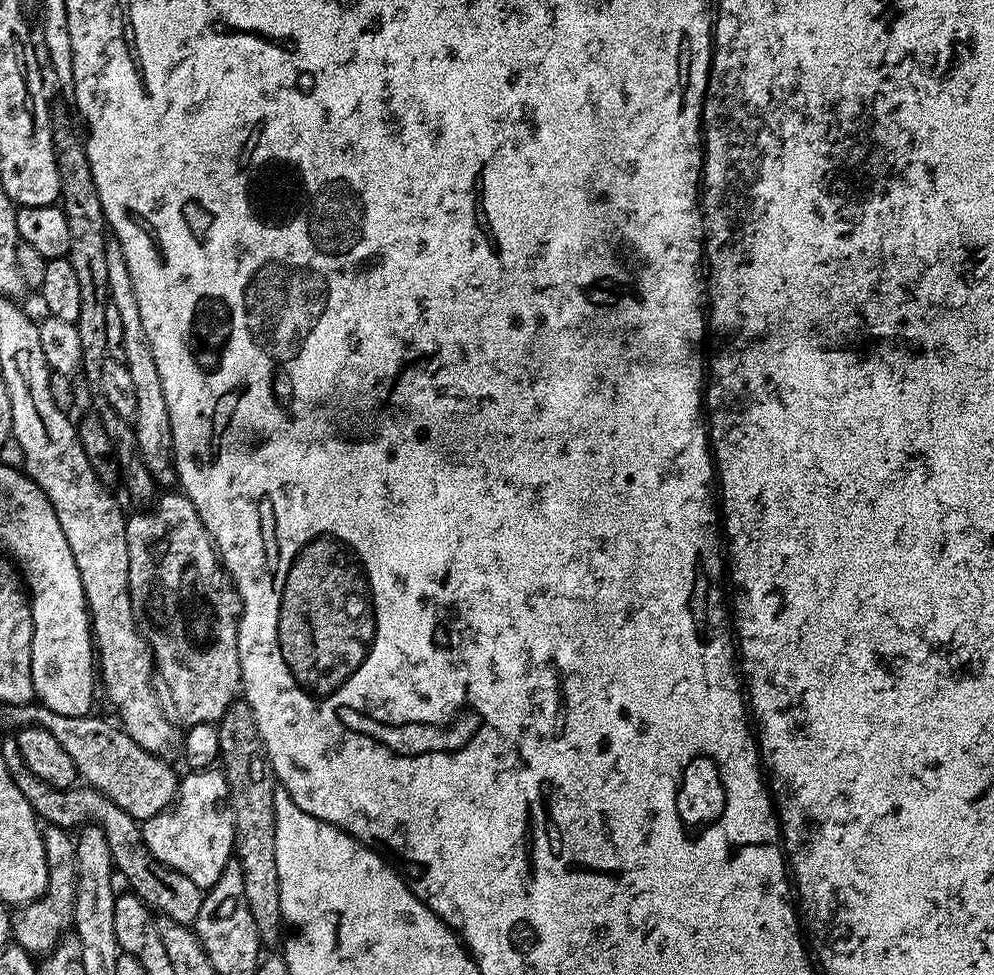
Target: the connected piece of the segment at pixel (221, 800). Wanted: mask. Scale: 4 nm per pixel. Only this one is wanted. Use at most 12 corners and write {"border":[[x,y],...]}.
{"border":[[192,770],[174,806],[143,821],[150,854],[202,890],[236,831],[228,780]]}

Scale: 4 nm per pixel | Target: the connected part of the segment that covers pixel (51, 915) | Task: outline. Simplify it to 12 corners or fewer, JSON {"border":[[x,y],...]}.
{"border":[[45,827],[48,888],[10,916],[15,943],[51,949],[76,901],[76,846]]}

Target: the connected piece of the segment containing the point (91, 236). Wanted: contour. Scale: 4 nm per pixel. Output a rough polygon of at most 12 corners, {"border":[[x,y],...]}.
{"border":[[51,113],[60,207],[77,271],[81,371],[136,508],[158,486],[135,425],[102,390],[108,227],[87,147]]}

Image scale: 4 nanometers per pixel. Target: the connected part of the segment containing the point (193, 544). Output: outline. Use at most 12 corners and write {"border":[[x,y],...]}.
{"border":[[183,491],[126,520],[128,593],[184,726],[242,688],[240,596]]}

